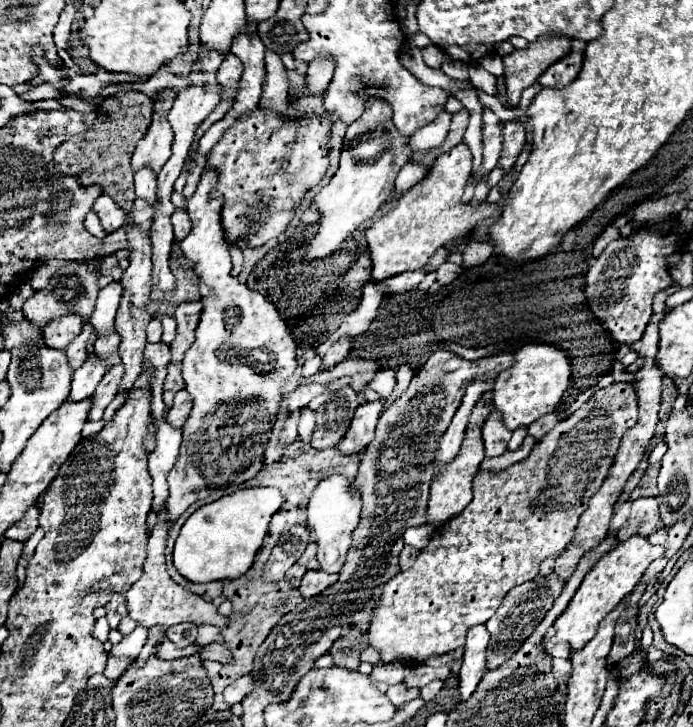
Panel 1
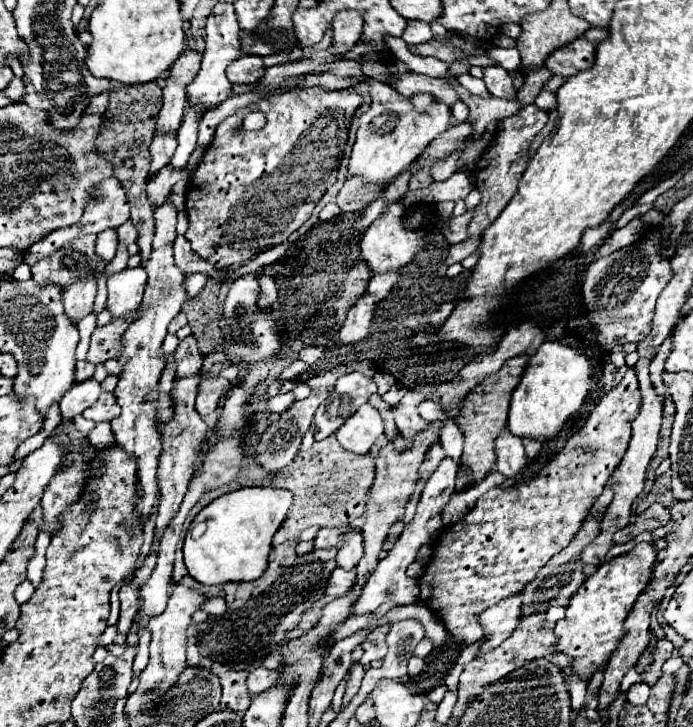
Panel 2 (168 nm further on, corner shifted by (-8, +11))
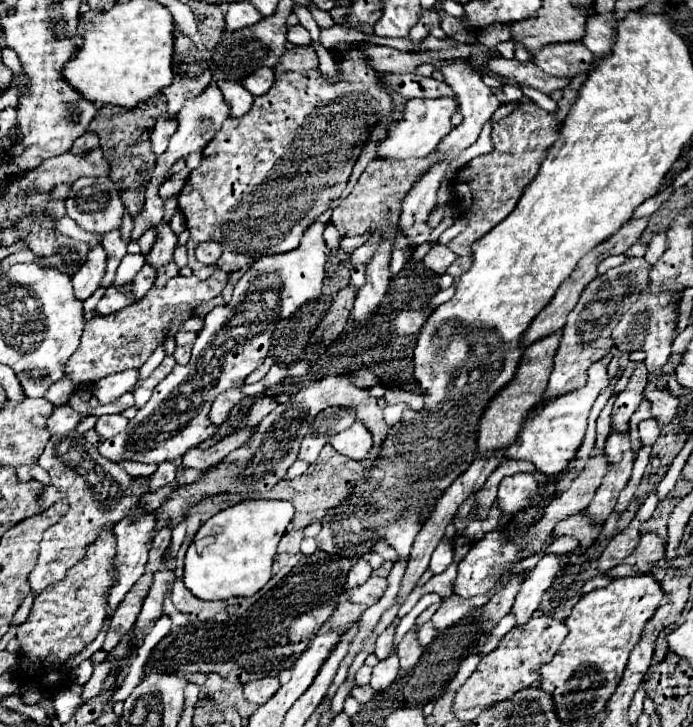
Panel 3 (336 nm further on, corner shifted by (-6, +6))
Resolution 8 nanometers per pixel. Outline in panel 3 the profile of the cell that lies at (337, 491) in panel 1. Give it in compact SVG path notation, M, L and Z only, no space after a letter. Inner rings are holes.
M356 558L356 562L352 564L352 568L348 570L346 584L348 584L348 586L358 586L358 584L366 582L368 576L370 576L370 572L372 572L370 564L368 564L364 558Z

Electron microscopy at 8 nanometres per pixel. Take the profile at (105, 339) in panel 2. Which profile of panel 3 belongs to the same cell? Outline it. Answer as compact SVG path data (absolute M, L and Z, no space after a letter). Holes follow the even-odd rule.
M218 268L208 280L198 280L196 276L190 278L174 276L166 282L166 286L150 288L148 294L138 304L126 306L108 316L96 316L86 326L78 350L66 362L66 374L72 376L74 386L80 386L94 384L96 380L114 372L140 368L154 352L158 342L166 336L166 326L170 324L170 320L182 310L196 310L200 304L216 298L222 292L226 280L228 274Z

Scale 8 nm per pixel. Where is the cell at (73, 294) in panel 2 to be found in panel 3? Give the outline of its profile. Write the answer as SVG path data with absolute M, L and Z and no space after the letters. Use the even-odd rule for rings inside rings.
M98 244L90 250L86 264L72 276L74 296L80 302L90 298L94 294L94 290L100 286L100 282L104 278L104 272L106 272L106 252Z

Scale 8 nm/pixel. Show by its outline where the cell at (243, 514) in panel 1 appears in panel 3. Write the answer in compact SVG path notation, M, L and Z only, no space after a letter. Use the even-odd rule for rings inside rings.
M242 500L230 508L220 510L208 522L204 522L196 534L196 538L214 536L214 542L204 546L200 556L190 556L190 550L184 558L184 584L186 588L202 598L202 600L226 600L232 596L252 596L256 594L272 576L272 562L276 554L276 546L292 520L294 508L286 500Z

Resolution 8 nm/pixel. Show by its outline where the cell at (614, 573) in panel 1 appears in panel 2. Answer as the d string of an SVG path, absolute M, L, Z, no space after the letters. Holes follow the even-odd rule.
M640 543L632 553L620 555L596 569L592 577L576 591L566 607L566 615L556 623L556 645L554 651L564 653L572 659L570 667L584 683L588 683L598 671L602 671L612 653L620 647L620 639L626 635L624 621L632 611L638 595L646 589L652 579L656 563L656 549L650 543Z

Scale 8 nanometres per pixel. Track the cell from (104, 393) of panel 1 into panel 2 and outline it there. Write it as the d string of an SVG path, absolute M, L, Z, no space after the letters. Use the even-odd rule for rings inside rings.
M102 393L100 399L96 401L96 405L92 405L92 407L88 407L84 411L84 417L86 419L92 419L96 423L100 423L100 421L110 423L118 415L120 415L120 407L116 405L116 397L110 395L110 393Z

